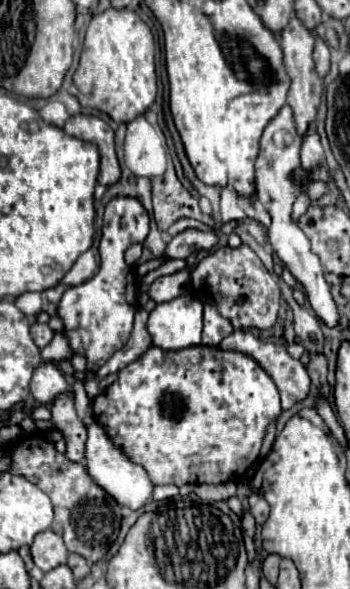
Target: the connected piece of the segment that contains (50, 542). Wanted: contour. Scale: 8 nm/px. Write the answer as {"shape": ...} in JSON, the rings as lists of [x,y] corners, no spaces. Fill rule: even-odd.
{"shape":[[[45,530],[35,536],[35,542],[31,546],[31,556],[37,568],[41,568],[43,572],[49,572],[65,564],[69,552],[59,534],[55,534],[53,530]]]}

